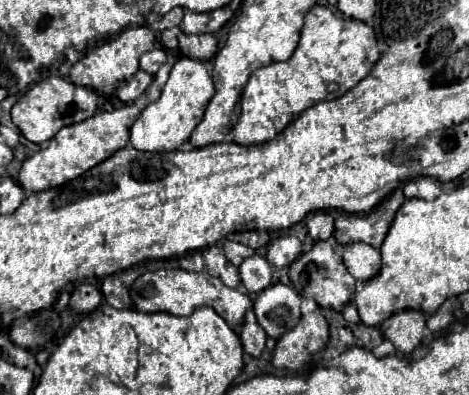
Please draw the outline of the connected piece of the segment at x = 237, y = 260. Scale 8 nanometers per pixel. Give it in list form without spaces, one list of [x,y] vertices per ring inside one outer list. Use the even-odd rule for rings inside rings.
[[[225,242],[225,256],[235,266],[239,266],[245,258],[249,258],[253,254],[255,254],[255,250],[249,248],[249,246],[243,246],[243,244],[237,244],[237,242]]]

